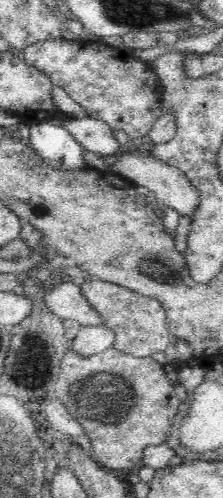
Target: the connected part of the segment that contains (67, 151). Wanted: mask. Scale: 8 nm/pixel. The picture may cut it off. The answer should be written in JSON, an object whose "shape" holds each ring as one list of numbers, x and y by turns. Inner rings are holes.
{"shape":[[43,120,30,126,30,146,47,163,79,169,86,164,82,144,62,125]]}

